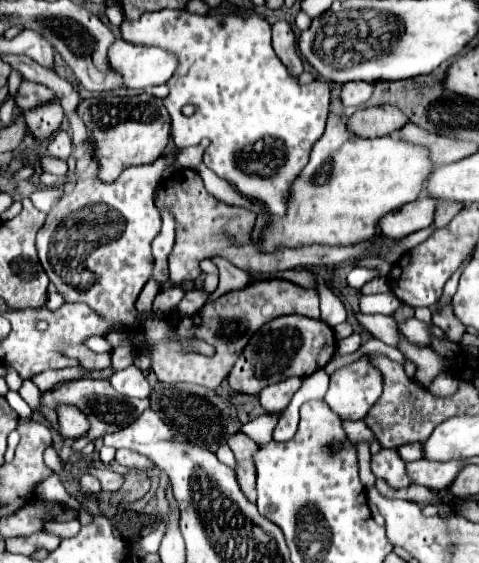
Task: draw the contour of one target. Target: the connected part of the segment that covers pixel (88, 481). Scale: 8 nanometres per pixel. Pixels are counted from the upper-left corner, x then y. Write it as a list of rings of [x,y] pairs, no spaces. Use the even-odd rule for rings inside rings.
[[[84,474],[84,476],[80,478],[80,488],[82,488],[84,492],[88,492],[88,494],[98,494],[98,492],[100,492],[98,480],[96,480],[94,476],[90,476],[90,474]]]

